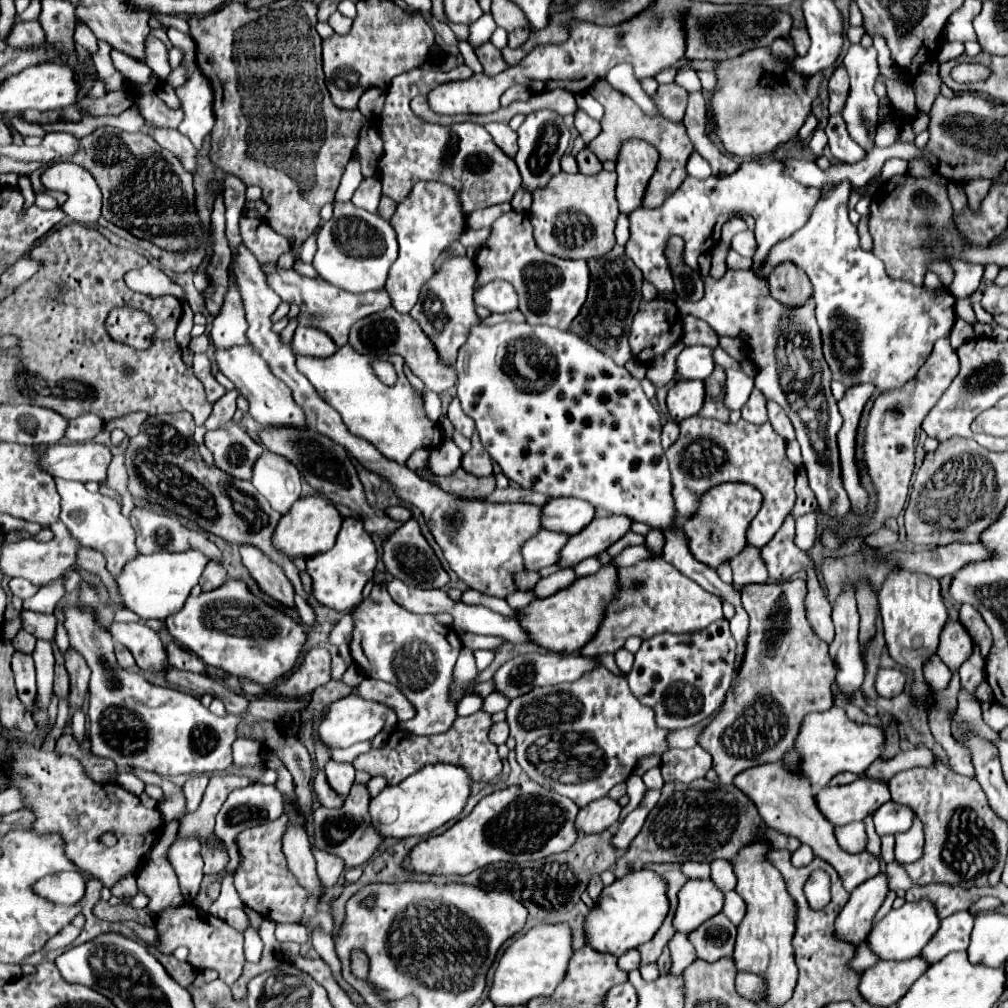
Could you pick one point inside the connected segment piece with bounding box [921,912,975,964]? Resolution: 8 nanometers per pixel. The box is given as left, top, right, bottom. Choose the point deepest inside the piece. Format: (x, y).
(953, 935)

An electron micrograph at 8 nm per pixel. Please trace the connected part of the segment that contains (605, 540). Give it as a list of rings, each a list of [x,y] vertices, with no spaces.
[[[621,514],[597,516],[587,528],[583,528],[579,534],[569,538],[565,548],[561,550],[559,564],[563,568],[573,568],[577,562],[581,562],[589,556],[601,554],[613,542],[623,538],[629,532],[631,524],[633,524],[633,520],[625,518]]]

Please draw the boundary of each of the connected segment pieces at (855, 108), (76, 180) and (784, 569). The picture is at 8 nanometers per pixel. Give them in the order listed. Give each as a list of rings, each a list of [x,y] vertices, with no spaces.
[[[851,44],[851,48],[849,48],[849,52],[845,54],[843,62],[845,62],[845,68],[847,68],[849,78],[851,78],[851,92],[849,92],[845,110],[843,110],[841,114],[843,114],[845,122],[847,122],[849,134],[855,138],[857,144],[873,144],[873,142],[871,142],[871,132],[877,128],[877,104],[879,104],[879,98],[877,98],[877,94],[873,92],[875,80],[877,80],[877,76],[879,76],[877,50],[863,48],[861,44]]]
[[[57,162],[45,170],[41,180],[45,188],[61,190],[69,196],[61,208],[71,220],[81,224],[95,224],[99,220],[101,190],[85,168],[73,162]]]
[[[789,514],[785,518],[785,524],[773,536],[773,540],[761,548],[761,558],[767,566],[769,580],[785,582],[801,570],[805,572],[815,570],[813,558],[807,552],[799,550],[793,544],[793,538],[795,538],[795,518]]]

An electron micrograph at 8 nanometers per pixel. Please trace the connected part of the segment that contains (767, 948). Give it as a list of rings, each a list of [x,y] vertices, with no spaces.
[[[753,840],[743,846],[733,860],[733,870],[737,876],[735,892],[747,904],[747,916],[737,928],[733,958],[737,970],[763,974],[767,978],[767,1002],[771,1006],[781,1006],[791,998],[797,982],[795,952],[791,944],[797,922],[797,904],[789,896],[781,872],[767,860],[769,848],[771,846],[767,840]]]

